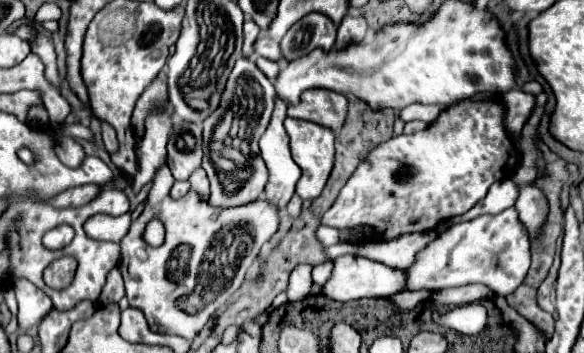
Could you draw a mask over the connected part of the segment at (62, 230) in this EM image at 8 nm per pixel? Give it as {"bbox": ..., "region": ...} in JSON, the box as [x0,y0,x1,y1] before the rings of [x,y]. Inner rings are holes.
{"bbox":[42,225,74,249],"region":[[[62,225],[62,227],[56,227],[52,231],[48,231],[42,239],[42,243],[48,247],[48,249],[62,249],[66,247],[74,237],[74,229],[70,229],[68,225]]]}

